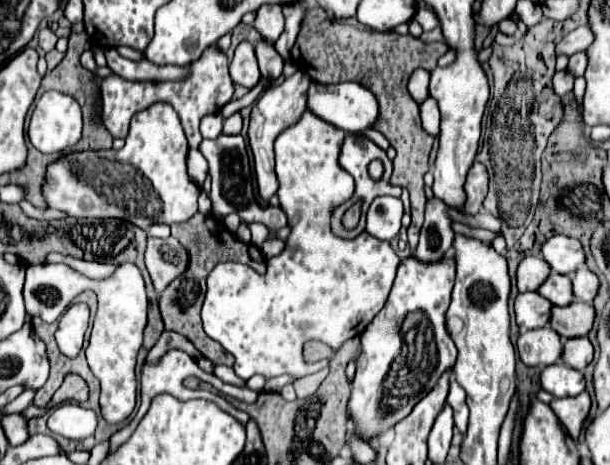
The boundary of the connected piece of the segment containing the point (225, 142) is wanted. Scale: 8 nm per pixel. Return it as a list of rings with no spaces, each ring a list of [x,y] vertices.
[[[221,134],[215,140],[203,140],[199,150],[207,158],[209,170],[211,170],[211,176],[213,176],[213,186],[211,186],[213,208],[217,208],[223,216],[235,212],[245,222],[261,222],[271,232],[287,226],[287,214],[279,206],[267,204],[263,208],[263,204],[257,200],[255,180],[253,180],[253,172],[251,172],[251,166],[249,166],[249,154],[247,154],[247,146],[245,146],[245,138],[241,134],[237,134],[237,136]]]

